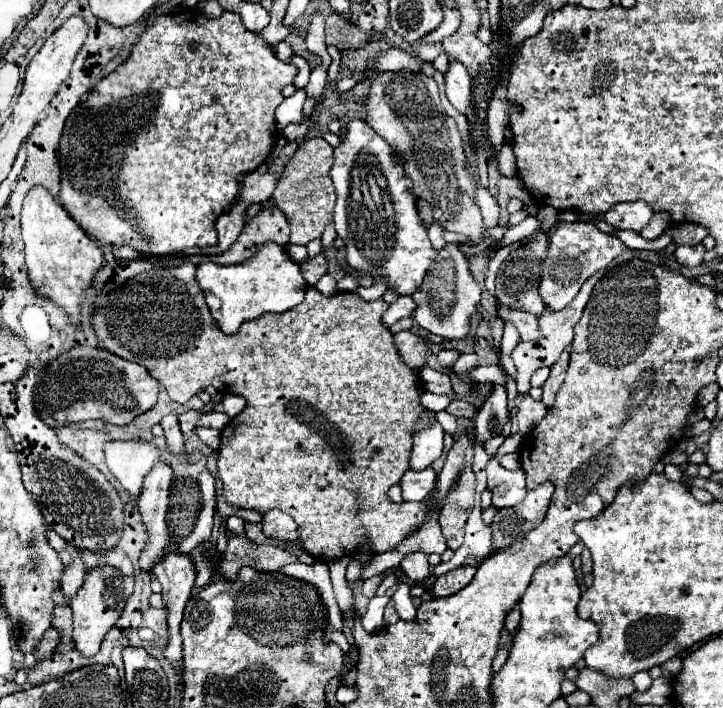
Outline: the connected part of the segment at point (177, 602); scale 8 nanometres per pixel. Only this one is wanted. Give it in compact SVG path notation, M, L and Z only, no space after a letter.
M174 547L168 549L168 555L152 567L154 575L162 583L162 595L166 601L168 611L168 627L170 627L170 641L164 651L166 659L182 671L182 637L180 637L180 621L182 611L192 595L194 579L196 579L196 567L192 567L192 557L178 553Z

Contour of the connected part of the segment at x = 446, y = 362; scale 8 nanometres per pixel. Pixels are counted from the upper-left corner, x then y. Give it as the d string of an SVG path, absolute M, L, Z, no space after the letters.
M444 349L444 351L440 351L438 353L438 363L440 363L440 367L442 369L452 369L452 365L456 363L456 359L460 357L460 351L456 351L456 349Z

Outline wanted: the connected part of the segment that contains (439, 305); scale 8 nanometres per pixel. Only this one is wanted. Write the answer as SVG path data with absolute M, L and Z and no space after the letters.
M446 243L444 249L438 253L438 257L432 261L432 267L426 271L426 277L420 285L420 291L412 295L416 303L414 319L420 327L428 329L434 335L444 337L446 341L458 341L468 335L470 317L478 311L482 289L474 281L466 255L458 249L454 243Z

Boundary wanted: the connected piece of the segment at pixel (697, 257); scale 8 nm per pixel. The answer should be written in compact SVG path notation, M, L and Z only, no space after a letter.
M700 243L694 245L694 247L682 245L682 247L678 247L678 249L674 251L674 257L676 257L676 261L678 261L680 265L684 265L684 267L698 267L698 265L704 261L704 253L706 253L706 249L704 249Z

